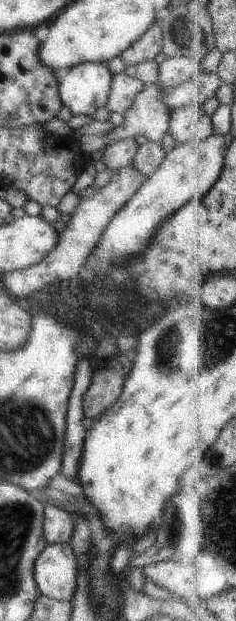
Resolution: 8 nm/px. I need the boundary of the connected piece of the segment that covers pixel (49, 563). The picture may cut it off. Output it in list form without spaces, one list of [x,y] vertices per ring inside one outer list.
[[[71,543],[47,544],[34,564],[34,579],[42,596],[70,602],[77,588],[77,558]]]

